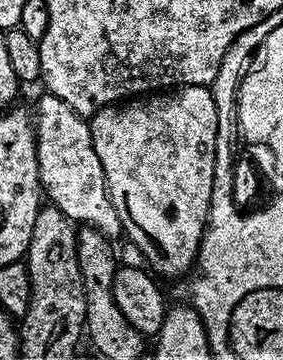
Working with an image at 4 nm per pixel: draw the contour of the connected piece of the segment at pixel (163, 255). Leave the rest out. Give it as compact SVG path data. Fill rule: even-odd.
M210 86L206 87L177 87L162 93L152 94L142 101L131 101L126 105L112 105L102 107L96 115L90 116L91 136L93 149L97 149L97 157L101 157L101 169L105 169L107 192L113 201L113 209L117 209L117 217L121 217L123 235L128 239L130 246L142 253L146 266L156 276L183 275L192 270L199 253L199 246L207 228L207 218L211 208L211 194L213 193L213 173L215 172L215 138L217 137L217 105L215 92Z

